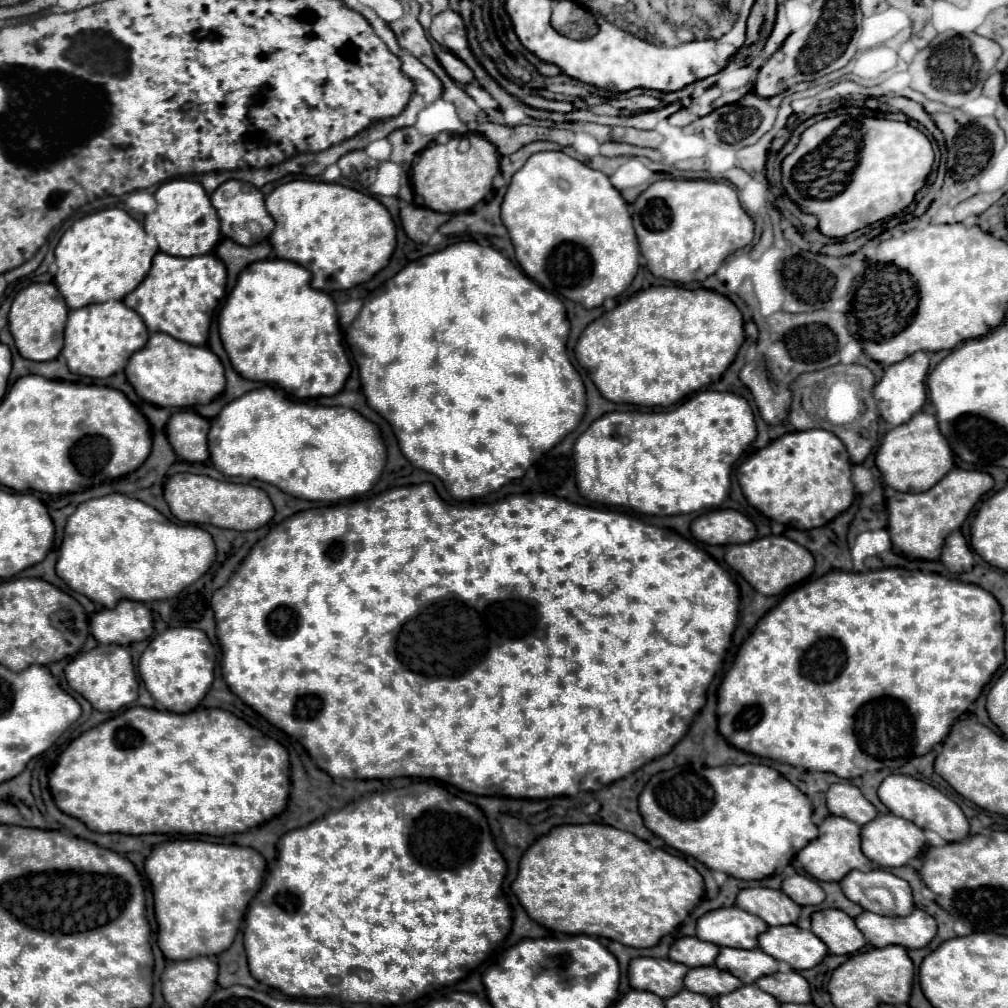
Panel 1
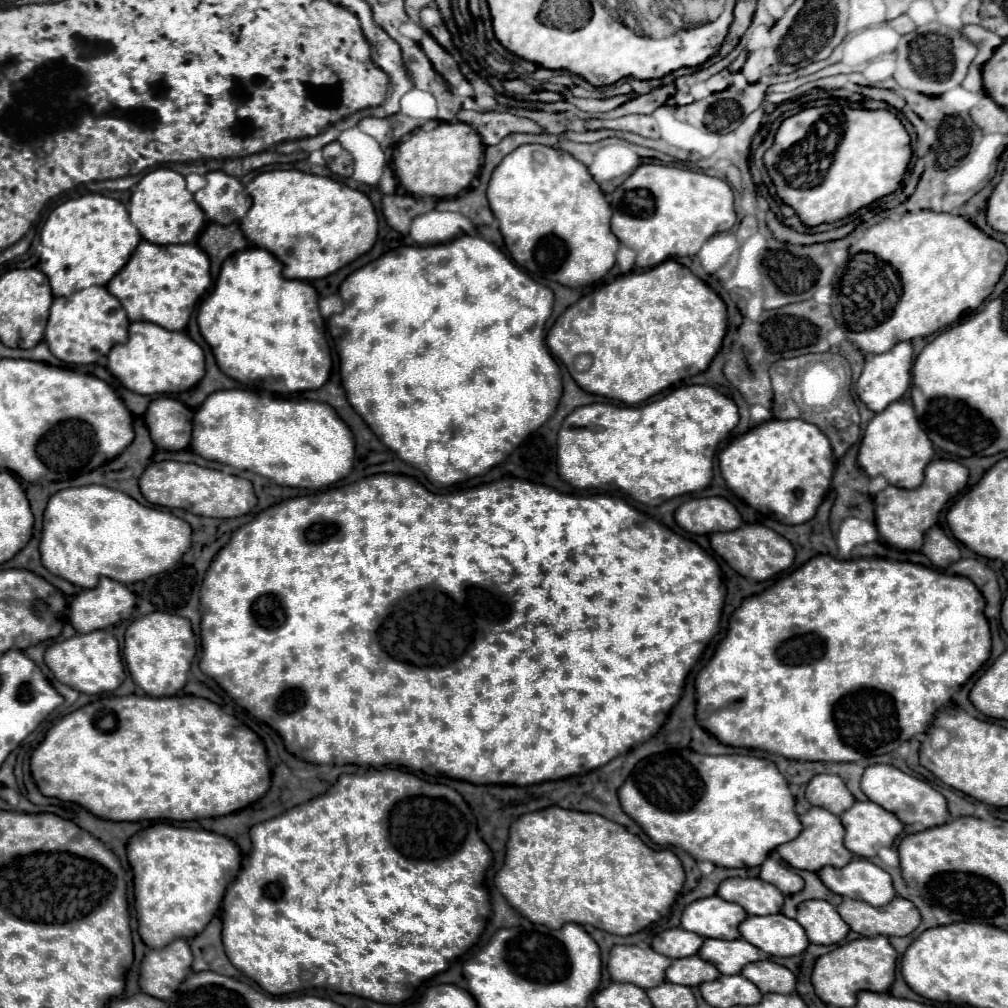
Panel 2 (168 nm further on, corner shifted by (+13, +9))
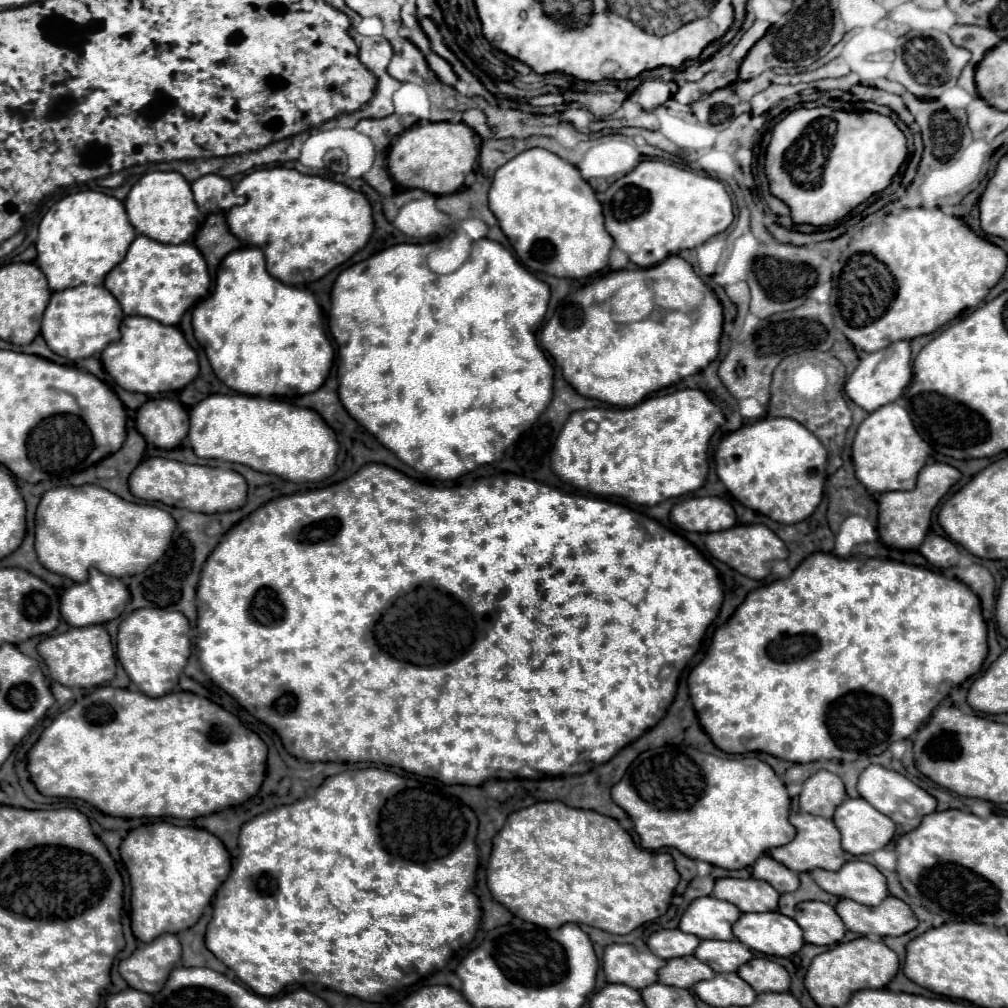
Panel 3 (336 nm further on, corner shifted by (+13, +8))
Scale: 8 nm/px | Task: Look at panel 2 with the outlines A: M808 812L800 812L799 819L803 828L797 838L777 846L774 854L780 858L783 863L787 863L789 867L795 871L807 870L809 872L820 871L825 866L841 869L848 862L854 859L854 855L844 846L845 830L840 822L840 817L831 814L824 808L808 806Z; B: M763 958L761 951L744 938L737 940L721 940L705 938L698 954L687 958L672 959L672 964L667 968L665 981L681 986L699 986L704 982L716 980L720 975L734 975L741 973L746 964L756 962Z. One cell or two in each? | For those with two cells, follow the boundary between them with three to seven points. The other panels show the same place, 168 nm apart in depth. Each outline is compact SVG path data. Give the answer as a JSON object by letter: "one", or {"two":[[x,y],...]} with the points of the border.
{"A":"one","B":{"two":[[697,955],[709,961],[721,974]]}}

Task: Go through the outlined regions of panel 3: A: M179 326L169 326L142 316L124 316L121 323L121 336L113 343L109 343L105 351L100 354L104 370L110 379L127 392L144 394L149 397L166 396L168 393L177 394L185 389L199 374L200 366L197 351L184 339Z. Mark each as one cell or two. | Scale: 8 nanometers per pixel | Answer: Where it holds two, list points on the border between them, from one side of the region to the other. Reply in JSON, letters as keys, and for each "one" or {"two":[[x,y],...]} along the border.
{"A":"one"}

